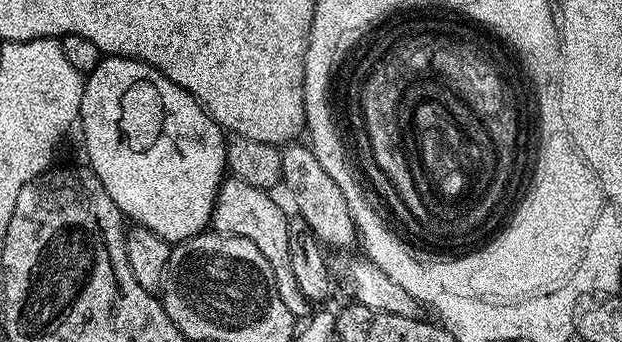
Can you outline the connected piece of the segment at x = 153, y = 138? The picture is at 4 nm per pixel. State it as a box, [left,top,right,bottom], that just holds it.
[79,57,227,245]

